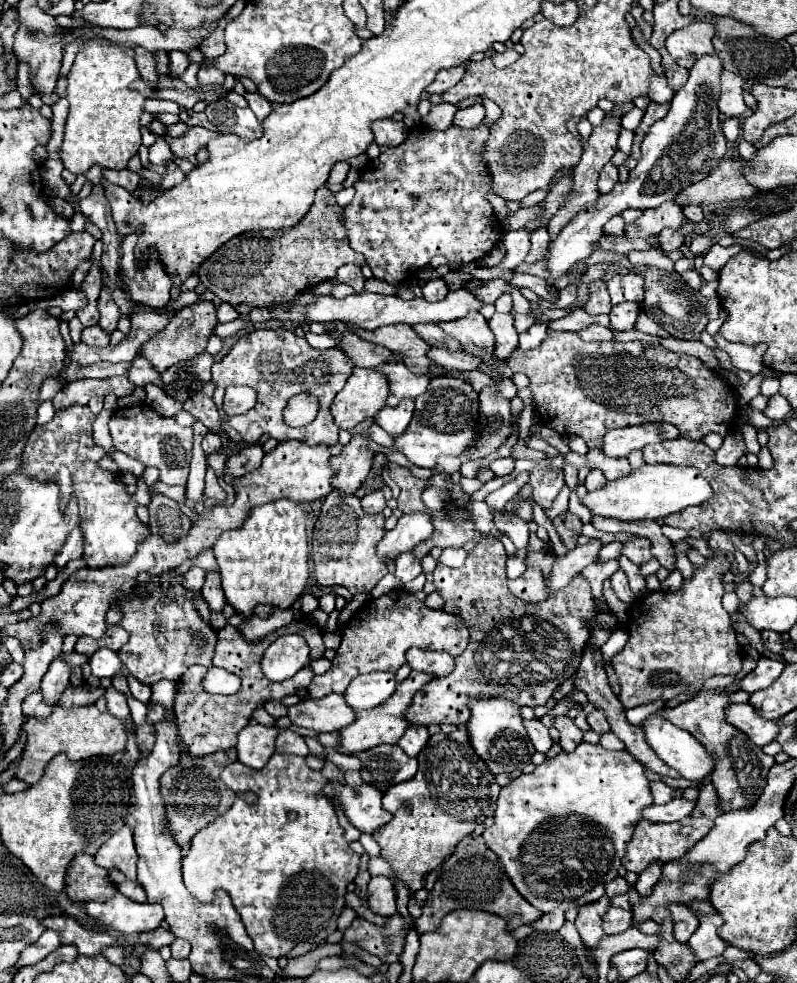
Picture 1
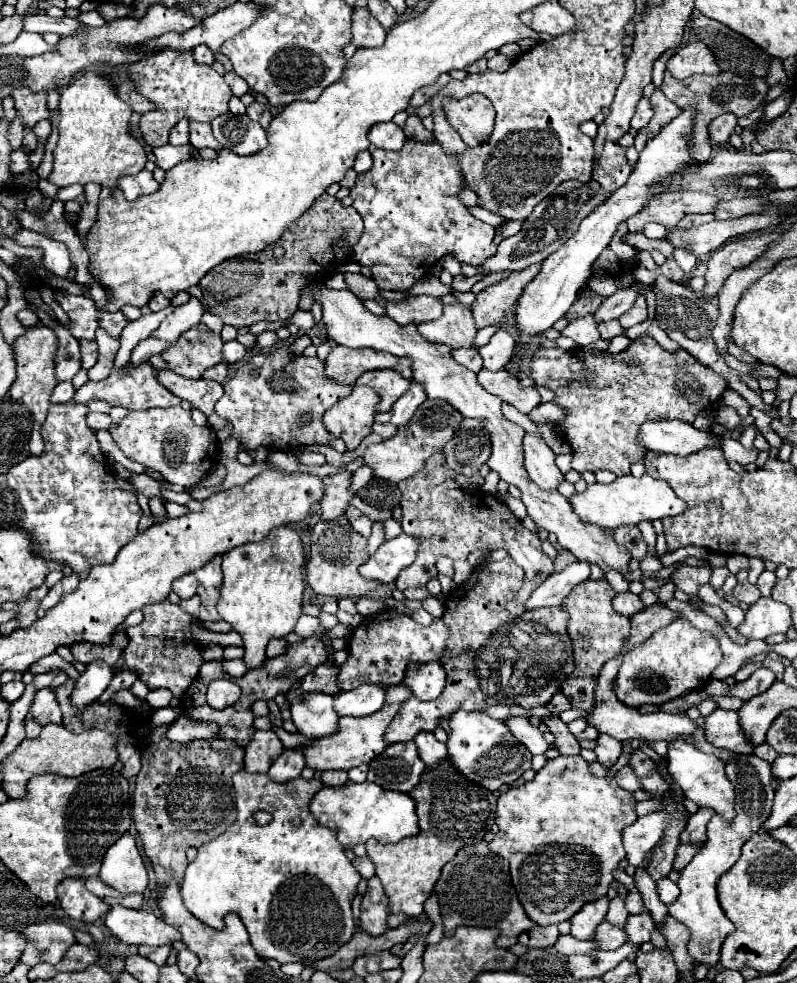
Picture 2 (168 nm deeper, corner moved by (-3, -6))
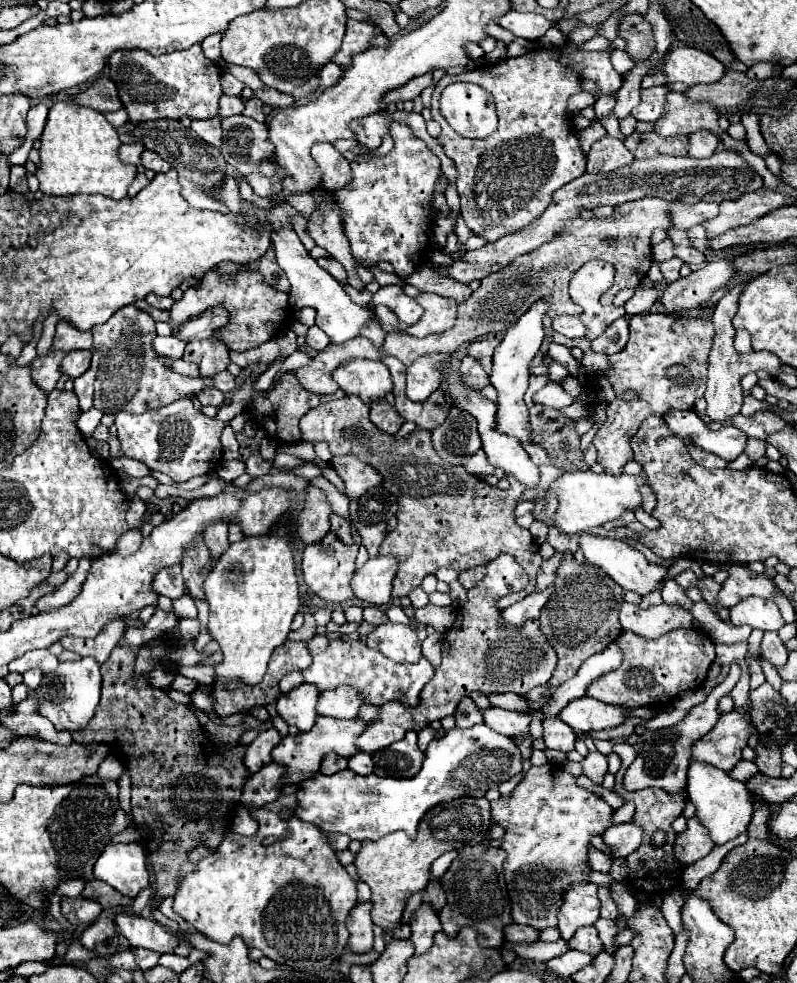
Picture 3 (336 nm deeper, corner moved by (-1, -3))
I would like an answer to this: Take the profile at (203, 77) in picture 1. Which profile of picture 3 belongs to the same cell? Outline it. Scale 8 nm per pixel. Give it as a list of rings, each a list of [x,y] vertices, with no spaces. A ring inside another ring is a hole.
[[[194,44],[188,50],[178,50],[162,56],[150,56],[148,52],[116,52],[108,60],[110,64],[110,78],[118,88],[120,100],[124,102],[124,108],[128,110],[128,116],[132,122],[152,122],[152,120],[180,120],[180,118],[190,118],[190,120],[210,120],[218,116],[218,100],[222,96],[222,86],[220,86],[220,68],[210,62],[204,54],[200,44]]]

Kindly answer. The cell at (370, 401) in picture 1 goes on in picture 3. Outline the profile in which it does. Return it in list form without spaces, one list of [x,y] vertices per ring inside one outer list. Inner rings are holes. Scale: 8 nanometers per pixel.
[[[344,396],[340,400],[332,400],[312,408],[300,420],[302,440],[318,442],[324,440],[330,446],[332,456],[344,456],[348,452],[362,454],[364,450],[372,450],[380,456],[380,460],[370,460],[384,476],[384,486],[400,486],[398,494],[398,526],[386,536],[380,546],[382,554],[398,556],[398,574],[392,584],[392,596],[408,596],[414,588],[422,584],[428,574],[434,574],[440,566],[454,568],[456,572],[476,568],[478,564],[486,564],[494,560],[498,554],[510,554],[518,560],[518,564],[528,572],[530,584],[522,592],[502,597],[497,602],[499,610],[515,604],[534,592],[536,572],[542,564],[542,556],[538,552],[538,544],[526,528],[516,524],[516,500],[522,496],[526,486],[520,484],[512,476],[506,476],[510,483],[508,490],[500,490],[498,486],[490,486],[480,478],[468,474],[464,466],[446,464],[432,448],[432,440],[428,432],[414,430],[404,440],[394,440],[392,436],[378,432],[368,418],[370,408],[358,400],[358,396]]]

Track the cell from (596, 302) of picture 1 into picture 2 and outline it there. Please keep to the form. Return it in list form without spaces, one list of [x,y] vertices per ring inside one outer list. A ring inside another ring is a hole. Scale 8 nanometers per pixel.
[[[618,321],[600,323],[600,325],[598,325],[598,331],[600,331],[600,339],[606,339],[606,341],[610,341],[610,339],[614,339],[614,337],[618,337],[618,335],[626,335],[626,329],[620,327]]]

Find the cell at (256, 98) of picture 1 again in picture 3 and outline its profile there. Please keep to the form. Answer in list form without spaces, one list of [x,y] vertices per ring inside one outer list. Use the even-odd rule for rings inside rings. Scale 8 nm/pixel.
[[[258,98],[246,100],[244,104],[246,104],[246,108],[244,108],[242,114],[250,116],[250,118],[254,118],[254,120],[258,120],[258,122],[266,122],[266,114],[264,114],[264,110],[262,110],[262,102],[260,102]]]

